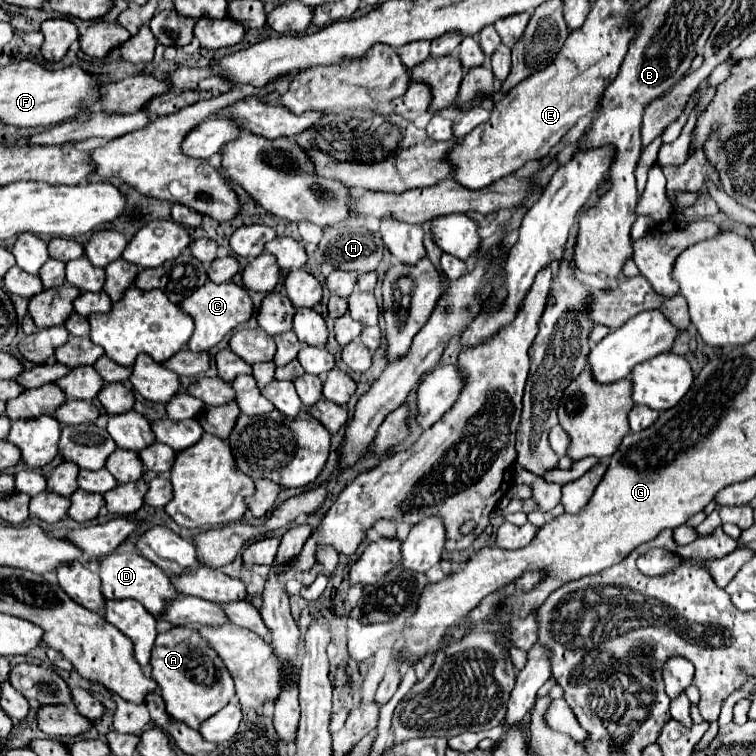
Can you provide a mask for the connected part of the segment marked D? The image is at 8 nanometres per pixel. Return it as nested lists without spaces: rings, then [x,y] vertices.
[[[111,553],[101,559],[99,563],[99,577],[101,577],[101,591],[105,599],[135,599],[139,601],[151,615],[161,615],[167,601],[177,597],[177,591],[171,585],[171,579],[165,571],[159,571],[149,559],[143,559],[143,555],[131,553]]]

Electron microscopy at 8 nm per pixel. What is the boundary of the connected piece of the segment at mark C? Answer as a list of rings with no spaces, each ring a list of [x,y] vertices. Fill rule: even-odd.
[[[207,281],[203,287],[199,287],[193,295],[189,295],[181,303],[181,309],[185,313],[189,313],[193,317],[193,321],[195,321],[195,333],[187,343],[187,347],[191,351],[209,351],[229,331],[233,331],[237,325],[249,321],[251,315],[255,313],[255,307],[253,307],[253,301],[251,301],[247,289],[243,285],[239,285],[239,283],[235,283],[235,281],[221,283],[221,285]]]

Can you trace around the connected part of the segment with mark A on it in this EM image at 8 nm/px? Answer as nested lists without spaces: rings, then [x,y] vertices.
[[[177,627],[167,633],[159,633],[151,655],[151,667],[151,677],[161,689],[167,713],[177,721],[187,723],[191,729],[199,729],[205,719],[215,715],[235,697],[235,685],[227,673],[227,667],[219,655],[197,635],[197,631]]]

